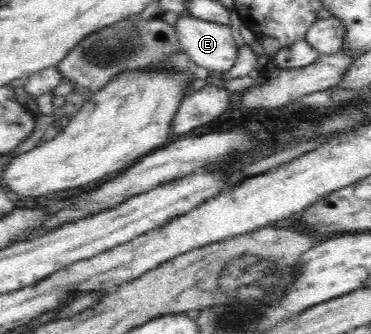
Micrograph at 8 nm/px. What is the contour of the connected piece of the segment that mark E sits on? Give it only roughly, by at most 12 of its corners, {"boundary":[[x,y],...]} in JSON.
{"boundary":[[179,16],[180,48],[223,75],[238,49],[228,25]]}

